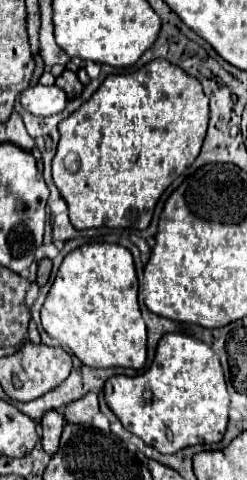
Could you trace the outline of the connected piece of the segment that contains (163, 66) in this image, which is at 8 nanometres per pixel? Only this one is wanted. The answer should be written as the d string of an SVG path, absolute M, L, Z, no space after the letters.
M154 59L136 73L108 75L90 101L60 123L60 143L52 161L52 177L68 203L70 223L76 229L146 229L160 195L198 157L206 129L208 97L202 85L170 61Z

